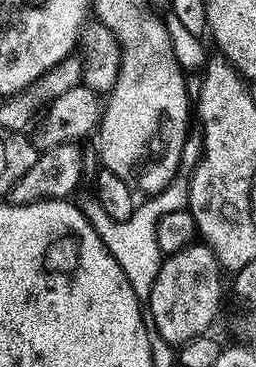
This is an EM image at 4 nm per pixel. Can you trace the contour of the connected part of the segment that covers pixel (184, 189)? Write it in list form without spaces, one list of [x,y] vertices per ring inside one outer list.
[[[179,173],[174,176],[173,181],[160,192],[151,194],[147,203],[139,202],[135,206],[132,217],[128,221],[112,221],[108,213],[100,205],[100,201],[93,194],[77,196],[78,208],[84,213],[84,217],[96,229],[96,233],[104,241],[108,253],[116,257],[120,269],[128,277],[132,289],[136,293],[138,300],[147,298],[156,281],[159,269],[162,268],[163,253],[160,245],[156,241],[156,229],[160,217],[164,217],[173,211],[180,211],[189,208],[190,205],[190,175]]]

